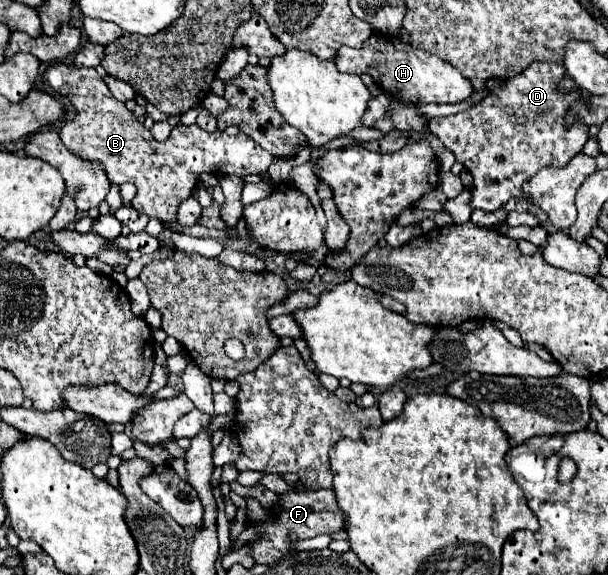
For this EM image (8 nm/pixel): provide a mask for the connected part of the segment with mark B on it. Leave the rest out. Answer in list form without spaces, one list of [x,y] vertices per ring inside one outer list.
[[[56,63],[44,71],[42,79],[48,81],[48,85],[66,97],[76,109],[76,117],[64,123],[60,129],[62,143],[76,157],[100,163],[110,183],[134,183],[136,197],[132,199],[132,207],[148,217],[174,221],[178,205],[186,199],[186,195],[192,195],[200,173],[244,177],[262,173],[276,161],[272,153],[250,141],[250,137],[244,133],[238,137],[230,137],[224,131],[208,133],[196,123],[178,123],[166,141],[156,141],[152,133],[138,121],[138,117],[110,93],[104,79],[98,77],[94,69]]]

